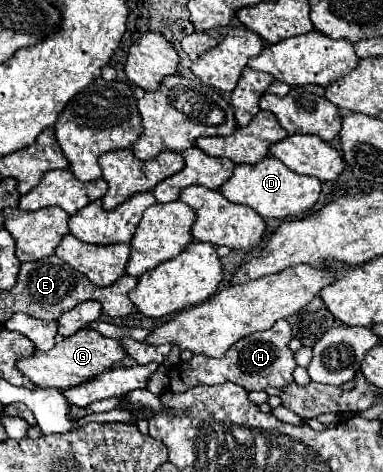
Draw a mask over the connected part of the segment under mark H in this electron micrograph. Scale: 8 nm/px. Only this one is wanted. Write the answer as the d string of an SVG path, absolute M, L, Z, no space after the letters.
M287 320L275 322L271 330L263 330L251 336L241 338L235 346L227 350L221 358L207 358L203 354L193 356L189 362L179 362L179 366L169 370L169 388L173 392L187 392L189 388L195 388L199 384L215 386L223 382L235 382L249 390L267 390L267 388L283 388L293 382L293 370L295 370L295 356L289 350L289 340L293 338L291 326Z

